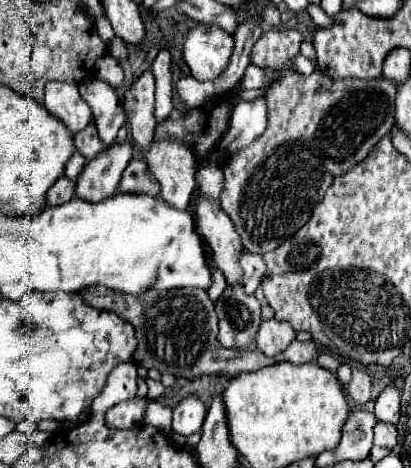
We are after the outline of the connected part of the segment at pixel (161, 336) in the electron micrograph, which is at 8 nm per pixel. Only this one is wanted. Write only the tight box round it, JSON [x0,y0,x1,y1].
[80,287,276,379]

